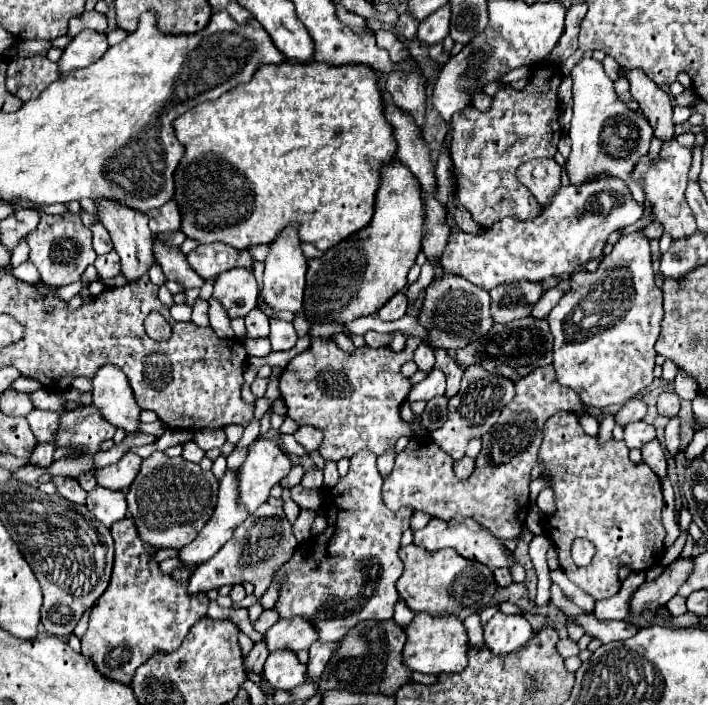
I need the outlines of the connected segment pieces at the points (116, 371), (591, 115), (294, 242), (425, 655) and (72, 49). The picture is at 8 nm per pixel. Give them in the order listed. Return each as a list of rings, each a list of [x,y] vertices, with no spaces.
[[[104,364],[94,374],[92,386],[92,400],[96,398],[94,406],[102,412],[102,416],[110,424],[122,426],[126,432],[136,432],[140,408],[134,400],[126,374],[122,374],[118,366]]]
[[[582,58],[568,74],[572,78],[572,98],[574,98],[574,116],[570,124],[570,140],[572,152],[566,164],[568,178],[572,184],[582,184],[586,178],[598,172],[610,172],[616,178],[628,182],[630,168],[638,162],[638,156],[648,152],[650,140],[654,136],[654,128],[650,122],[632,112],[614,92],[612,80],[604,74],[604,68],[594,58]]]
[[[294,226],[284,228],[284,232],[278,234],[278,238],[272,242],[270,254],[264,262],[264,288],[262,296],[264,302],[274,310],[288,310],[288,312],[300,312],[302,310],[302,296],[304,296],[304,274],[306,274],[306,258],[300,250],[298,232]]]
[[[416,614],[412,624],[404,628],[408,640],[402,652],[402,664],[410,670],[422,674],[442,674],[442,672],[460,672],[466,666],[466,650],[468,650],[468,634],[462,626],[462,620],[454,616],[430,616]]]
[[[80,32],[80,36],[72,38],[72,42],[64,48],[62,58],[58,60],[60,74],[70,70],[86,68],[88,64],[96,62],[108,50],[106,34],[100,32]]]

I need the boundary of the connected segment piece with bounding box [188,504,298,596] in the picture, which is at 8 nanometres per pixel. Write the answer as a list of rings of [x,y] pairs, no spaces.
[[[262,504],[254,514],[250,514],[236,528],[234,536],[216,552],[214,558],[210,558],[206,564],[194,570],[194,576],[190,576],[188,580],[188,592],[198,594],[208,590],[218,590],[220,586],[226,586],[226,584],[232,586],[232,584],[250,582],[254,586],[254,596],[262,596],[268,590],[276,568],[284,560],[290,560],[296,546],[298,546],[298,540],[292,534],[292,526],[288,518],[284,516],[284,510],[274,508],[270,504]]]

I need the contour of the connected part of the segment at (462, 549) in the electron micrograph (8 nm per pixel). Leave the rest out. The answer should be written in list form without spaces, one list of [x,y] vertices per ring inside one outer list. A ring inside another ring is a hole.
[[[456,516],[450,522],[444,520],[430,520],[426,524],[426,528],[414,532],[414,544],[422,546],[424,550],[440,550],[440,548],[454,548],[460,556],[470,558],[470,560],[478,560],[482,564],[486,564],[490,570],[492,568],[502,568],[502,566],[510,566],[514,564],[514,558],[510,554],[504,552],[504,544],[502,540],[498,540],[496,536],[490,536],[490,532],[486,532],[486,528],[478,528],[478,524],[474,524],[474,520],[464,518],[464,516]]]

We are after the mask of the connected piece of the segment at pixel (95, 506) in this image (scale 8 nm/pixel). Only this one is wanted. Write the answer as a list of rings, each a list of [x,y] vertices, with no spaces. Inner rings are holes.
[[[96,486],[94,490],[88,492],[86,506],[90,508],[90,512],[94,512],[94,516],[106,528],[112,528],[112,524],[120,522],[122,516],[126,516],[124,492],[108,490],[108,488],[102,488],[102,486]]]

